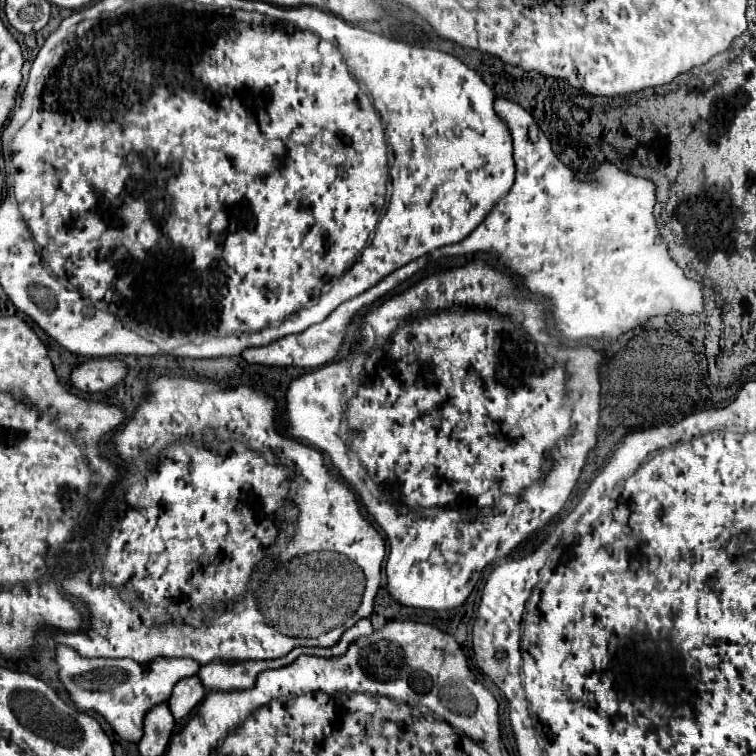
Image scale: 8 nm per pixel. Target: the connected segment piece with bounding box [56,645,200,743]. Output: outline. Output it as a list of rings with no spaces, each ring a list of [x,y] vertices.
[[[56,645],[56,665],[58,679],[68,691],[74,707],[84,713],[100,713],[114,733],[128,743],[138,743],[142,739],[142,723],[146,713],[152,707],[166,703],[172,687],[180,679],[196,675],[200,669],[192,659],[156,659],[146,667],[132,663],[132,659],[86,659],[66,645]]]

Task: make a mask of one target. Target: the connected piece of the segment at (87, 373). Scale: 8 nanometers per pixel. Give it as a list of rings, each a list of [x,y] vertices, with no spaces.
[[[92,359],[72,369],[70,381],[76,389],[96,393],[120,383],[126,375],[126,365],[116,359]]]

